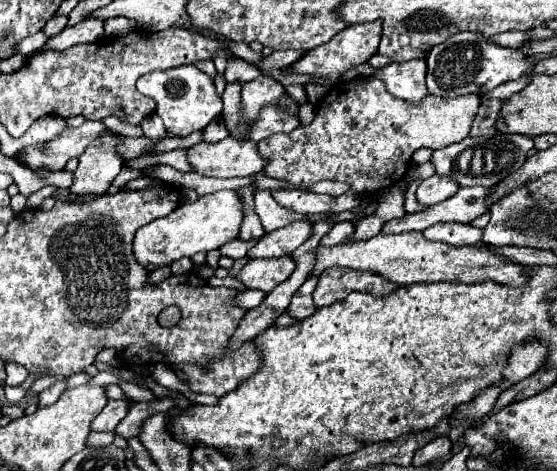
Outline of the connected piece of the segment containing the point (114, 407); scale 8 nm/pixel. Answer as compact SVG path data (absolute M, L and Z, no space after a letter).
M109 401L105 409L95 417L91 429L93 431L113 431L117 423L127 415L127 403L125 401Z

